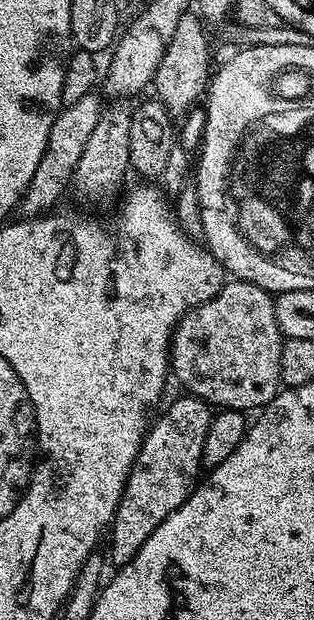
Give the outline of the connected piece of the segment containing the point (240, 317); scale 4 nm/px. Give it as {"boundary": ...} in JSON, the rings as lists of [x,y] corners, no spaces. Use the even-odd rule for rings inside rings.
{"boundary":[[[244,281],[227,282],[214,297],[180,318],[171,333],[169,367],[184,390],[213,407],[260,410],[280,392],[281,347],[285,338],[276,321],[272,294]]]}

